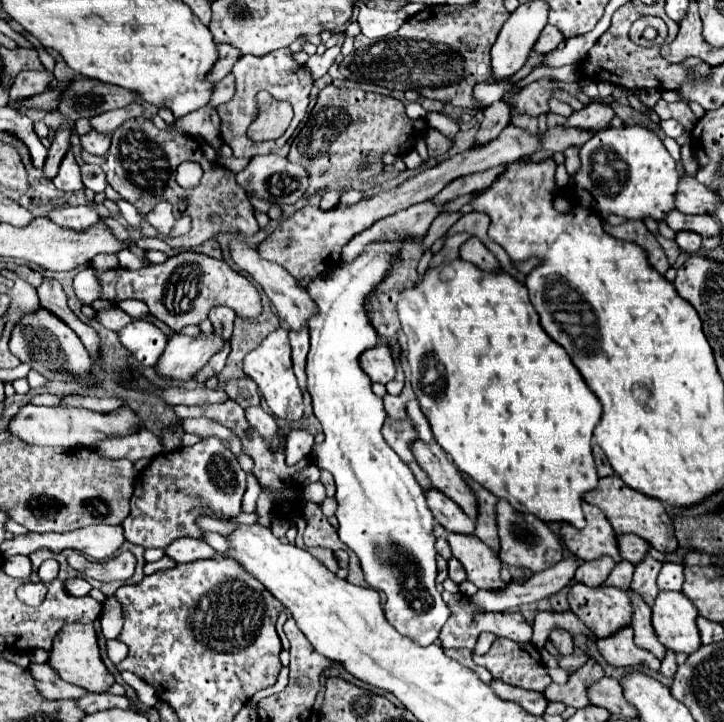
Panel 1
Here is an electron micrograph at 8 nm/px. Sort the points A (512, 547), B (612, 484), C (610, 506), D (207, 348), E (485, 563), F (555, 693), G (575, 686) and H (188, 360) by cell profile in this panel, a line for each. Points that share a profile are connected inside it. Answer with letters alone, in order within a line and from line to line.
A
B C
D H
E
F G

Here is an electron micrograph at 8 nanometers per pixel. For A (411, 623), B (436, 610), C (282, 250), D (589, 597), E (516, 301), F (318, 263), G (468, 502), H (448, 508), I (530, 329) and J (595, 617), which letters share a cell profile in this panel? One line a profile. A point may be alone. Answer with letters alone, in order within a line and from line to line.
A B
C F
D J
E I
G
H

